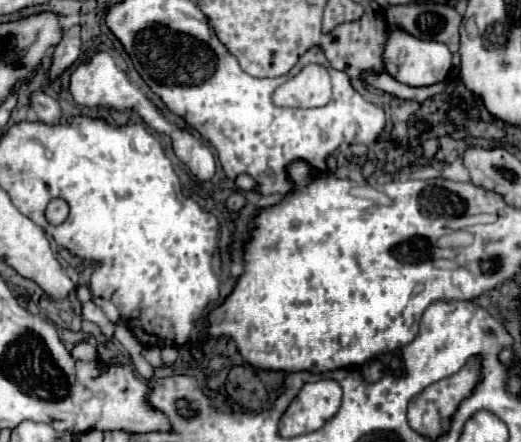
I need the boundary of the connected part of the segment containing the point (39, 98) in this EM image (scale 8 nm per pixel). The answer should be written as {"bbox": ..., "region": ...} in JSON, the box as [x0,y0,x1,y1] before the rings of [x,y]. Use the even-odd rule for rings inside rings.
{"bbox":[30,92,62,124],"region":[[[34,92],[30,104],[32,104],[34,112],[38,114],[38,118],[40,118],[44,124],[58,124],[58,122],[60,122],[62,110],[60,110],[58,100],[54,100],[52,96],[48,96],[48,94],[44,94],[44,92]]]}

